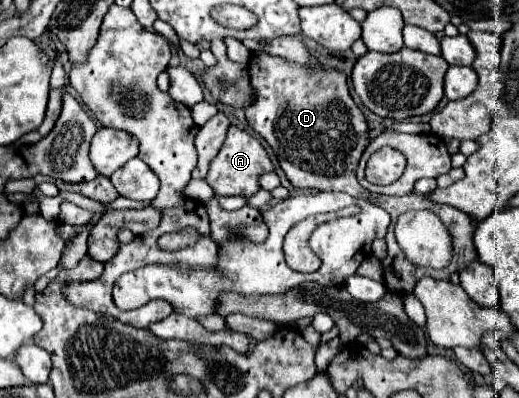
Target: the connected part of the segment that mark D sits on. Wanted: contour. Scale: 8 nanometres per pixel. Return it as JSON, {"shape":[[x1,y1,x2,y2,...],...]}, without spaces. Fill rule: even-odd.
{"shape":[[259,52,257,58,249,64,249,82,255,94,255,100,245,106,245,118,251,124,251,128,265,138,265,142,275,150,281,168,285,170,287,178,295,188,315,188,325,192,347,192,351,196,365,198,391,216,391,226,387,230,387,246,389,254,385,260,385,286,391,292,413,292,415,282,421,276,433,276,433,278,449,278,453,272,463,270,471,260,475,260,477,252,473,246,473,230,475,222,465,216,465,212,433,204,429,198,421,194,407,194,407,196,379,196,371,194,367,190,361,190,356,178,356,166,361,156,369,146,369,128,363,112,353,102,349,90,347,90,347,76,339,70,327,70,323,66,305,68,295,62,287,62,279,56,263,54],[349,142,353,142,353,149,349,153],[407,210,433,210,441,222,447,226,451,238,453,238,453,258,451,262,441,270,425,270,421,266,411,264,403,250,399,248,393,228,397,222,397,216]]}

